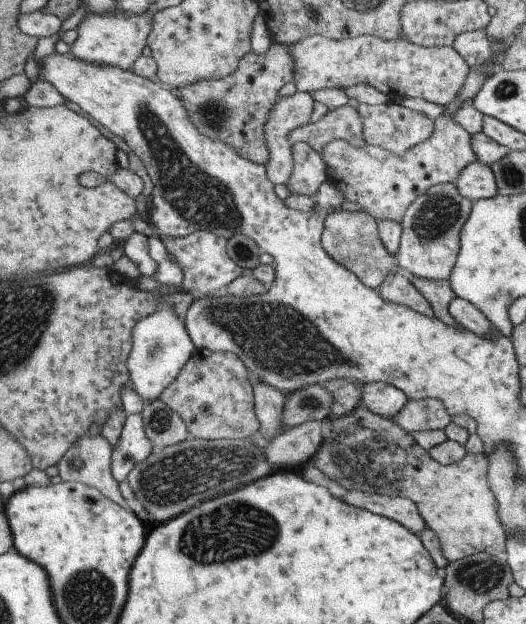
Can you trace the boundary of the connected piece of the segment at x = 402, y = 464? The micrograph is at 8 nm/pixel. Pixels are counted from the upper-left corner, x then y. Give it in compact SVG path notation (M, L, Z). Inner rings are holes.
M359 405L346 415L331 418L329 437L316 452L312 464L331 480L349 491L377 492L382 495L407 497L416 502L421 516L440 538L444 555L449 562L479 553L502 556L505 534L503 523L497 514L494 490L489 482L490 460L483 454L468 454L461 462L444 465L417 442L414 434L406 431L400 423L373 412L369 407Z

